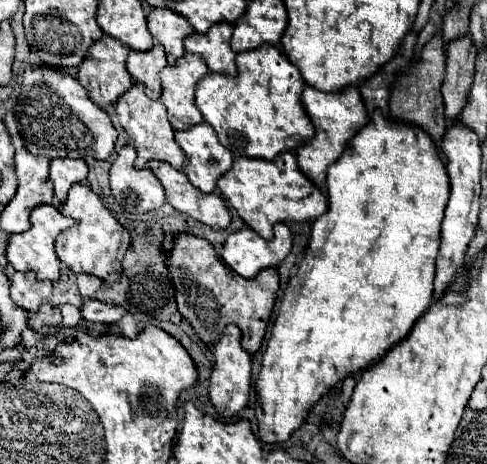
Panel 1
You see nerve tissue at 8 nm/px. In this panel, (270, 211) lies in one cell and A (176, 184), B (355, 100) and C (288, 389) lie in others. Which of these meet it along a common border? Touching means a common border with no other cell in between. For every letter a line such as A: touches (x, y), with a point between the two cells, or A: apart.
A: touches (223, 198)
B: touches (307, 175)
C: touches (327, 206)

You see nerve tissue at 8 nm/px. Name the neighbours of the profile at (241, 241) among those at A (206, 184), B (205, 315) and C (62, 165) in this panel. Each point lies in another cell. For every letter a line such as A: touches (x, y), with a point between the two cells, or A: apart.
A: apart
B: touches (237, 272)
C: apart

